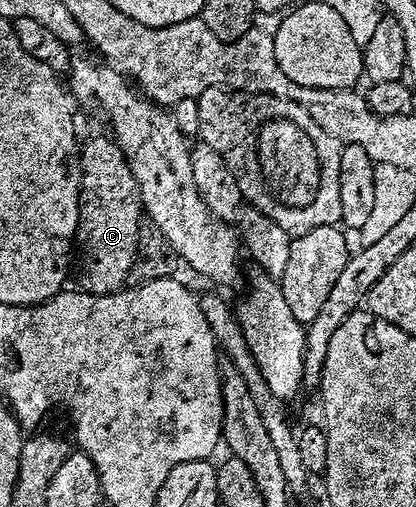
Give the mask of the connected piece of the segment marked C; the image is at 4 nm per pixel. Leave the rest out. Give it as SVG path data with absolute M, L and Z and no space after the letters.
M112 135L93 136L79 148L81 189L75 252L81 255L85 271L84 291L104 294L118 291L126 283L133 260L138 259L137 243L143 223L141 191L131 166Z

